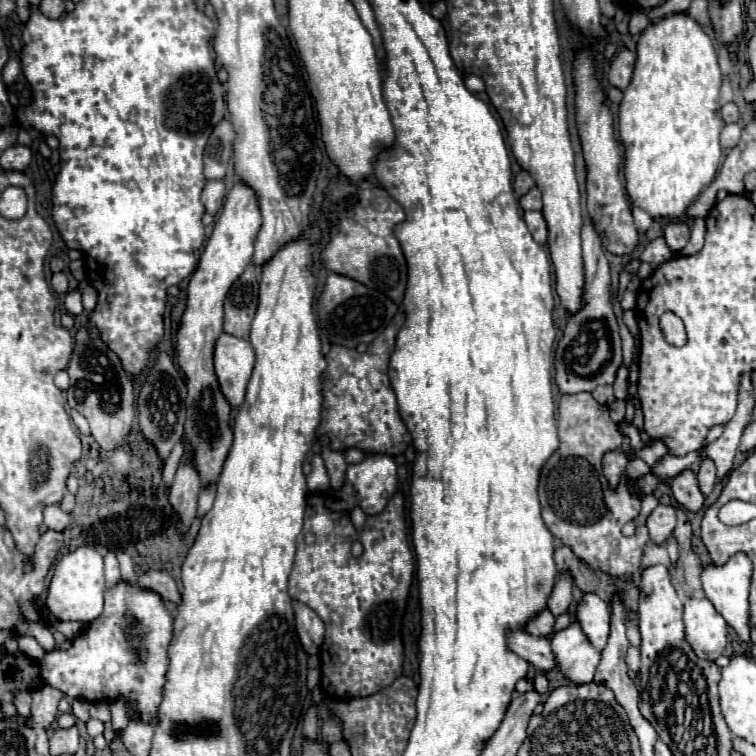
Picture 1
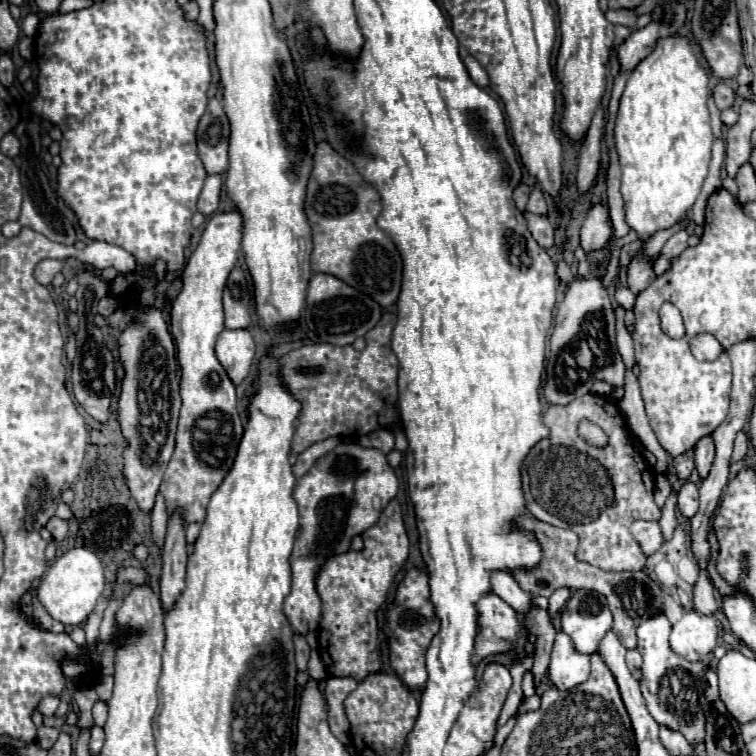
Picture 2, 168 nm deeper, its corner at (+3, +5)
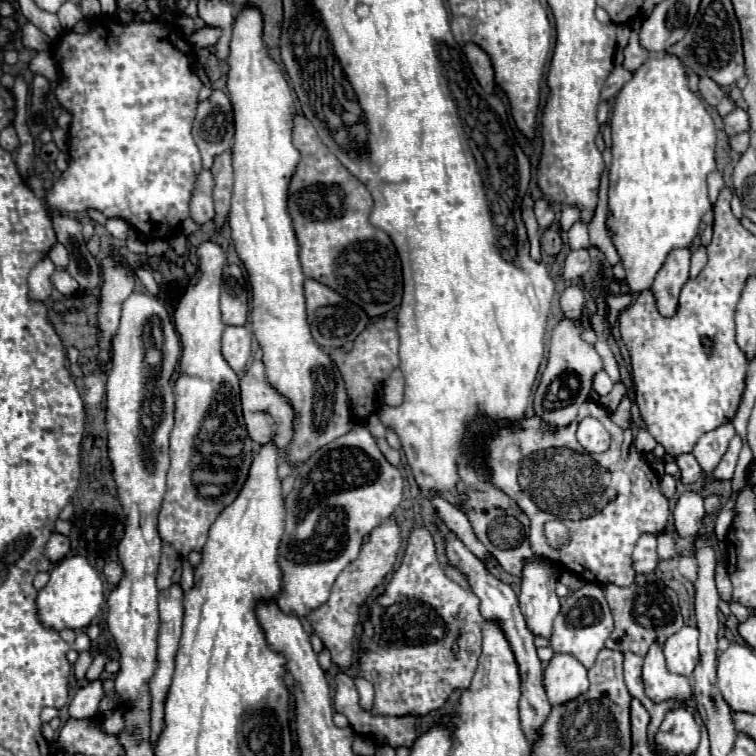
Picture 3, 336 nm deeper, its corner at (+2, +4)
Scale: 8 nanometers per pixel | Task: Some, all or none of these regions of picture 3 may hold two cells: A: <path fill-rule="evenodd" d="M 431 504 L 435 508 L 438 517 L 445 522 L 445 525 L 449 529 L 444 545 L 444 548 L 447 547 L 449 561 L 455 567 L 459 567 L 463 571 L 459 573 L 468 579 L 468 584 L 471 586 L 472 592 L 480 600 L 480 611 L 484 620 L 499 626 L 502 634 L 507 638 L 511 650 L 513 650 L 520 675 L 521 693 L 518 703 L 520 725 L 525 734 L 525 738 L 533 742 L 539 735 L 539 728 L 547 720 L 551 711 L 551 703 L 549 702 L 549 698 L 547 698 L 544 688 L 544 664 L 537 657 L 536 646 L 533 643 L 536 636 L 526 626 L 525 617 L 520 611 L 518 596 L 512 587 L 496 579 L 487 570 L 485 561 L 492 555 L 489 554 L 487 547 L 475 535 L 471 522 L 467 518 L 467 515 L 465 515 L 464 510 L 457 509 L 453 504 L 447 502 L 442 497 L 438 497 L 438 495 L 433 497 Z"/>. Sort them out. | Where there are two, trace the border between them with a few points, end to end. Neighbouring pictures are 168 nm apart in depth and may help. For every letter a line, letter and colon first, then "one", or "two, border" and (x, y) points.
A: two, border (449, 532), (467, 547), (484, 562)

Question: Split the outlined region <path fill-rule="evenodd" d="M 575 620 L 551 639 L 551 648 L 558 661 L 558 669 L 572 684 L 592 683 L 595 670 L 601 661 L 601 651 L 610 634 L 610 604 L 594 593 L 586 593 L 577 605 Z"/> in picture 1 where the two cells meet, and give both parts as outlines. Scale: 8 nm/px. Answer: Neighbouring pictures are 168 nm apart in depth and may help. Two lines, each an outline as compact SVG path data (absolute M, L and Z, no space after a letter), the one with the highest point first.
M586 593L576 609L575 619L579 621L592 646L601 652L610 634L610 604L594 593Z
M572 620L565 629L555 633L550 642L559 671L572 684L593 682L595 670L601 661L601 653L592 646L579 621Z

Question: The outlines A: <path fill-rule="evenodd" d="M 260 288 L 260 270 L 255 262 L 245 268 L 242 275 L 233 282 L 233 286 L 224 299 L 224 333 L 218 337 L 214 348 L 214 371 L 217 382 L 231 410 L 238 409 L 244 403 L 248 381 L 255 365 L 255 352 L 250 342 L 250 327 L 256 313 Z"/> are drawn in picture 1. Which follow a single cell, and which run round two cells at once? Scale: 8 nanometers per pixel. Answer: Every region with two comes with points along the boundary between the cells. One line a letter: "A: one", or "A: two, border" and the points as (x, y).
A: two, border (224, 332), (237, 336), (249, 340)

